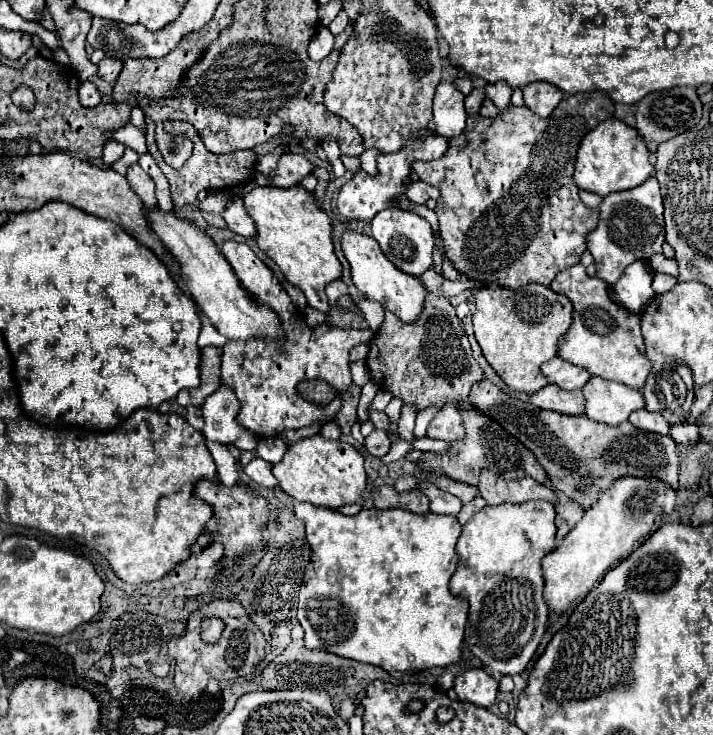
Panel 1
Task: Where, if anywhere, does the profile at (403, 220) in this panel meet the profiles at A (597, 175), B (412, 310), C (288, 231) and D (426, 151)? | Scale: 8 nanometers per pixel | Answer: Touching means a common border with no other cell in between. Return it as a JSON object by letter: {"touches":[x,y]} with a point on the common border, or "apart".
{"A":"apart","B":{"touches":[389,260]},"C":"apart","D":{"touches":[381,210]}}

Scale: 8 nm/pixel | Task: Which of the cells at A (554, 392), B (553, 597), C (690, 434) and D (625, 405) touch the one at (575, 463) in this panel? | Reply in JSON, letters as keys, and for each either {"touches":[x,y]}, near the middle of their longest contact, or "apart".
{"A":{"touches":[553,410]},"B":{"touches":[635,477]},"C":{"touches":[674,440]},"D":{"touches":[603,422]}}

